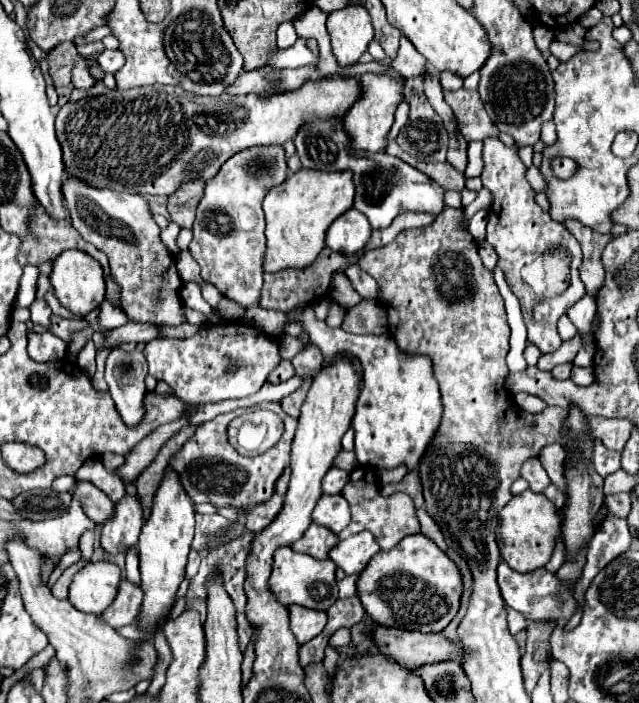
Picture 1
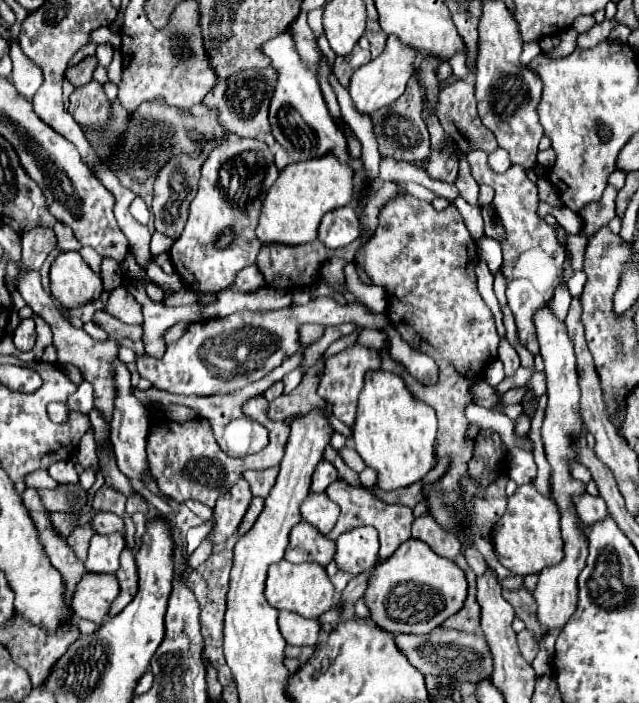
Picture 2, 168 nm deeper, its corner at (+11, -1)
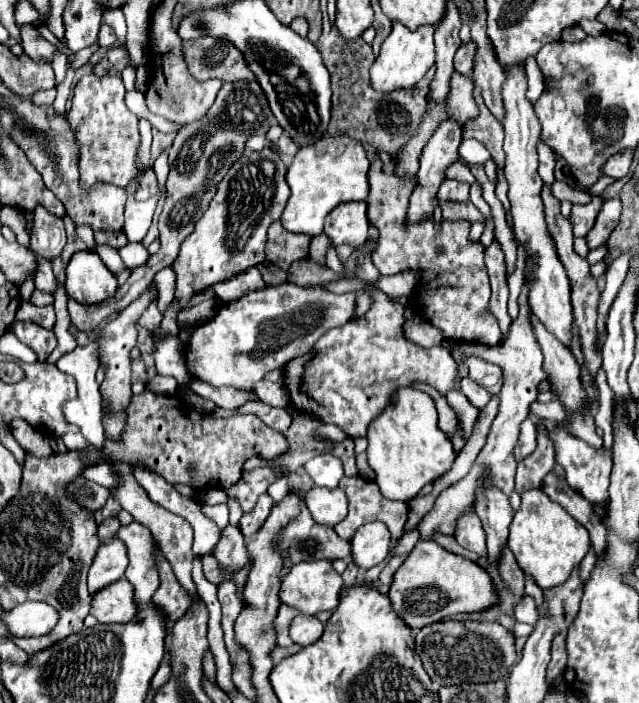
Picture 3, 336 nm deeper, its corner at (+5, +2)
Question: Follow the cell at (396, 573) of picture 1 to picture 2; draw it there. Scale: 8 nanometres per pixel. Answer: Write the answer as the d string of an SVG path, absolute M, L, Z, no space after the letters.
M415 538L403 542L389 560L385 560L373 570L373 576L365 590L365 604L371 610L371 620L391 634L427 634L433 628L441 626L449 616L459 612L463 608L465 598L467 598L465 572L453 560L433 554L433 550L425 546L425 542Z

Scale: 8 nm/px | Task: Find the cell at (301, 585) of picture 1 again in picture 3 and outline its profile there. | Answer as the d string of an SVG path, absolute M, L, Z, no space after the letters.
M305 561L293 565L289 573L283 577L279 599L287 607L293 607L303 615L315 615L319 611L333 611L339 605L341 591L343 591L343 579L339 573L335 573L329 561Z

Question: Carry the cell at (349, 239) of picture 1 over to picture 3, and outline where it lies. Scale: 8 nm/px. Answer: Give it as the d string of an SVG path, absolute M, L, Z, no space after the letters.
M351 201L351 203L337 205L325 219L325 233L333 241L333 245L347 243L347 245L353 245L353 247L361 247L369 237L369 221L367 221L365 201Z

